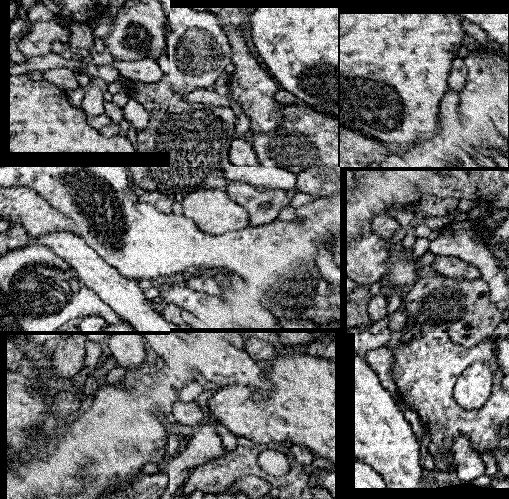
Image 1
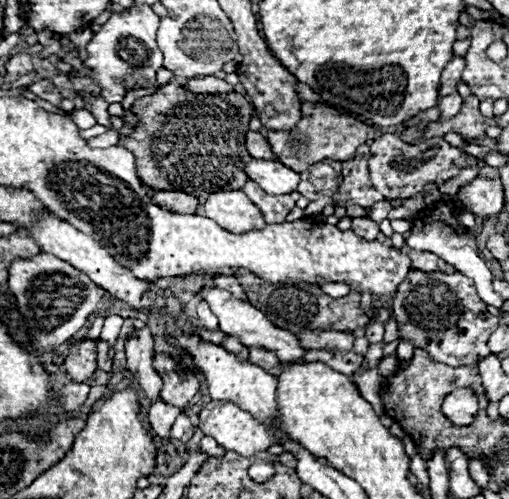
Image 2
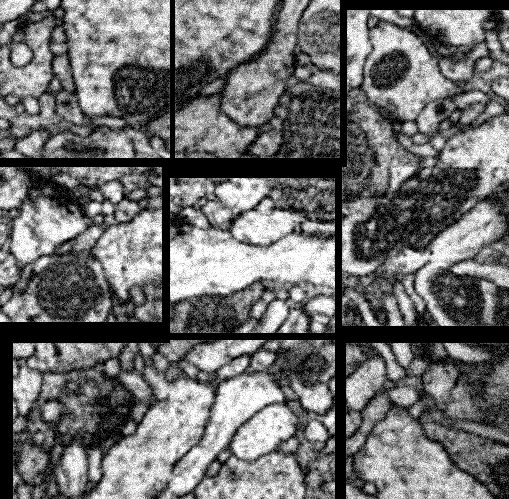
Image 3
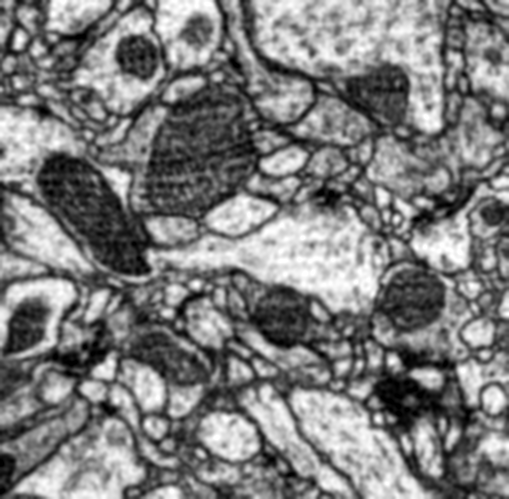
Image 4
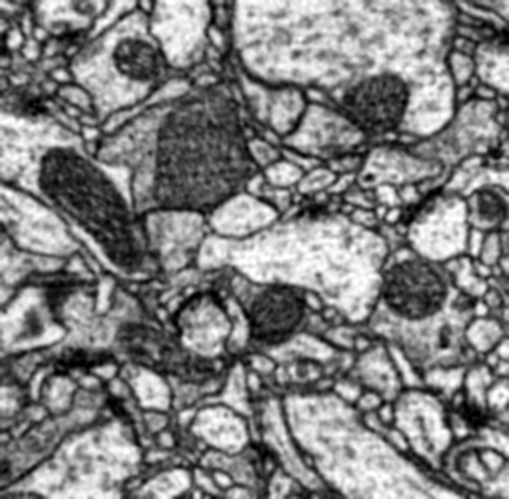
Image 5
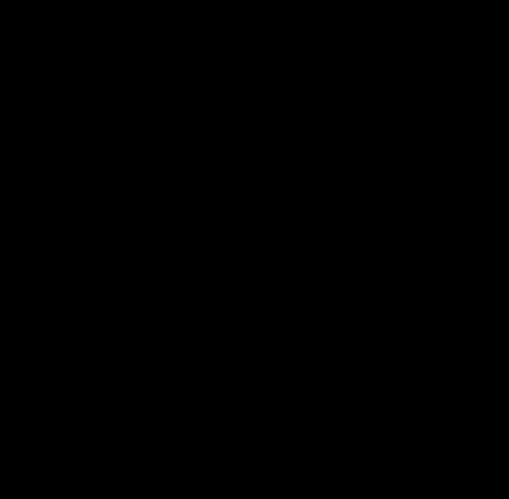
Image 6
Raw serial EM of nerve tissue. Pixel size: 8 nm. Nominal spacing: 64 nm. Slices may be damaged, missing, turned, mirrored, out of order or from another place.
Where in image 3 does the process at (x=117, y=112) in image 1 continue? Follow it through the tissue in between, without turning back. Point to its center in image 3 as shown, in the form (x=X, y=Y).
(x=426, y=123)

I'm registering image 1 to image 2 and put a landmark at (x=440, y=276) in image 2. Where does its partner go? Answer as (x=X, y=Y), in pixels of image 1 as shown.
(x=456, y=277)

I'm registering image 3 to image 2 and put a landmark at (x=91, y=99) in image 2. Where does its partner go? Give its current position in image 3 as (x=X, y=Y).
(x=431, y=117)

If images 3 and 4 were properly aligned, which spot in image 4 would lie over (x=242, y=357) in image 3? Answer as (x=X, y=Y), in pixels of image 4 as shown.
(x=252, y=353)

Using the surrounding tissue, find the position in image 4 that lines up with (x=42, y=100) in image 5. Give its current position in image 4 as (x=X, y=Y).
(x=46, y=101)

